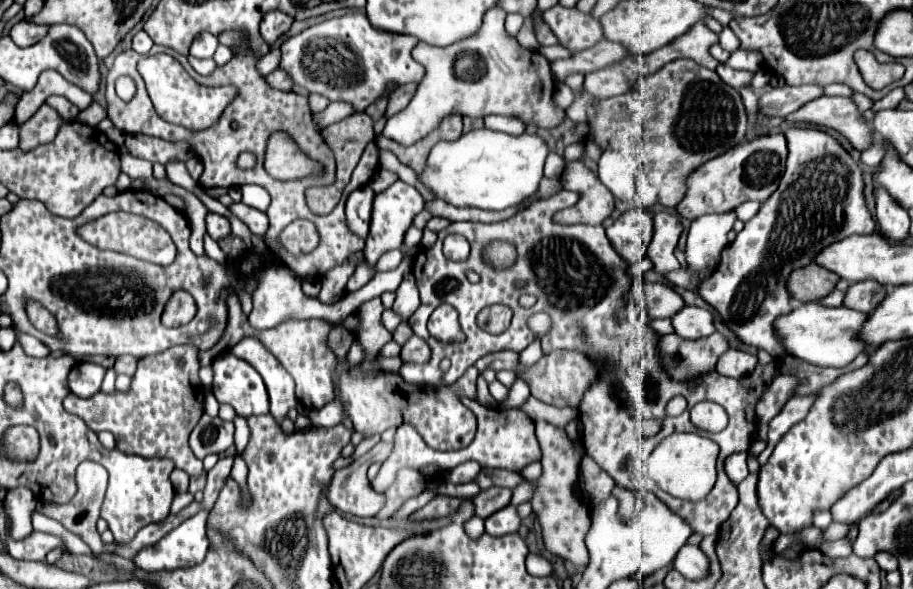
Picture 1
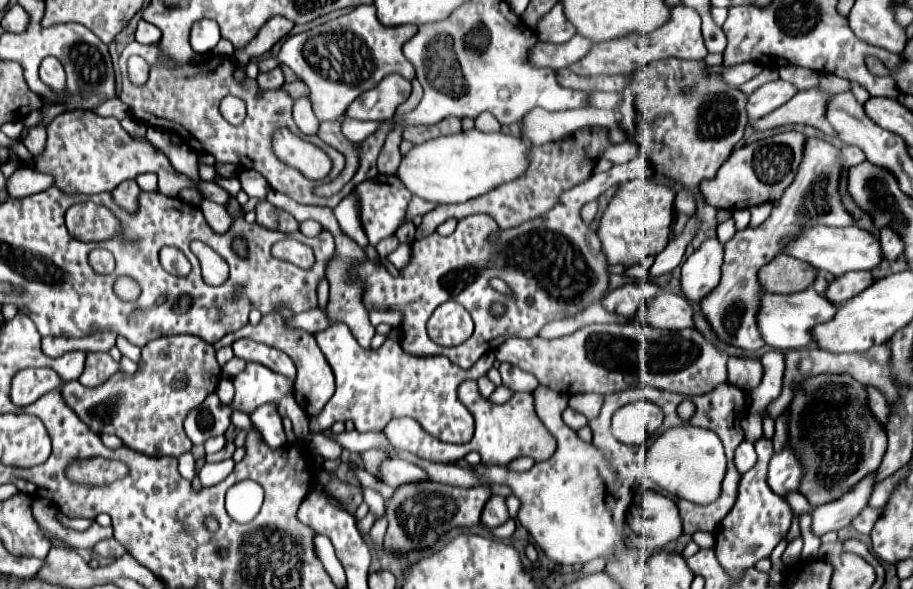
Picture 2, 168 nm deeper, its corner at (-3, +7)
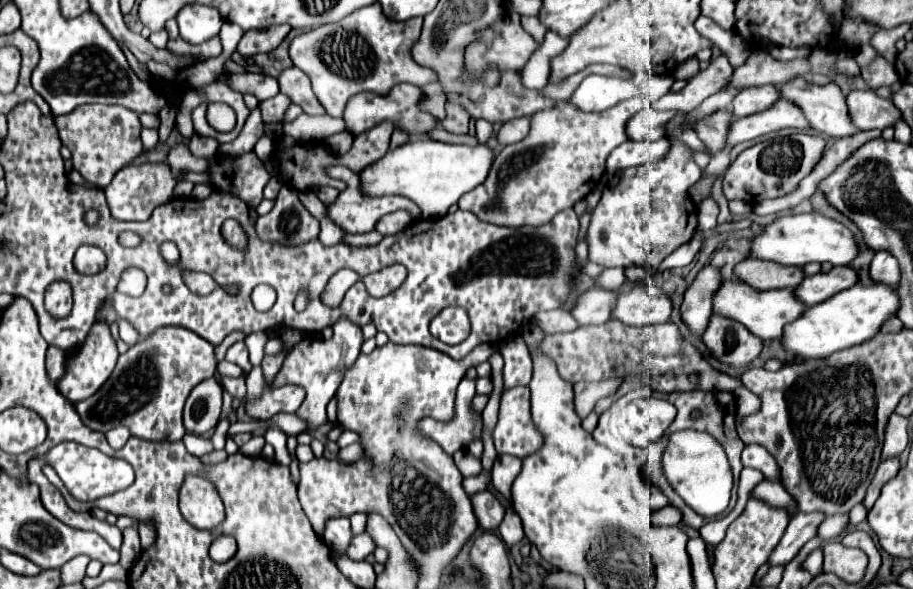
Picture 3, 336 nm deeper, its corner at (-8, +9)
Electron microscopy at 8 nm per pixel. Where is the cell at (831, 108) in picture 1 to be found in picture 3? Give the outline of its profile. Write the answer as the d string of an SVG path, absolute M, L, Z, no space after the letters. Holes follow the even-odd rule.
M775 101L769 109L733 119L729 125L725 147L735 147L737 143L751 141L757 135L767 135L771 131L779 131L785 127L797 127L807 129L809 123L805 117L801 117L801 111L795 105L789 105L789 101Z

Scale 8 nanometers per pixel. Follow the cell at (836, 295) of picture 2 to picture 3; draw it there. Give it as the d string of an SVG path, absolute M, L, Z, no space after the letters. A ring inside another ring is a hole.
M845 265L833 267L829 273L817 273L805 277L795 289L793 295L803 301L807 307L813 307L839 291L845 291L857 283L857 273Z

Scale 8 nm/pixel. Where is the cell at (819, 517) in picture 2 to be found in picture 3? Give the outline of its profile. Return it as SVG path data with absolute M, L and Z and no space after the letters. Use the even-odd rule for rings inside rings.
M795 513L785 529L785 535L781 537L781 541L777 543L777 547L773 549L773 553L767 561L769 567L787 565L797 555L801 545L805 545L805 541L815 537L817 525L823 519L825 517L821 517L821 513Z

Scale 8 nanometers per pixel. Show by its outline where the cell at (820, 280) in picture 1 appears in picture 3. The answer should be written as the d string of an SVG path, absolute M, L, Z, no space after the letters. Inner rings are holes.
M747 257L733 269L735 277L755 289L793 289L803 281L801 267L777 265L771 261L761 261L755 257Z

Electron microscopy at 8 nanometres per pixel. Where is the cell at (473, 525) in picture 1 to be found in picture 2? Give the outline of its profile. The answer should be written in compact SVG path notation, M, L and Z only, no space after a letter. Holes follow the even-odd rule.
M510 519L510 521L506 521L504 525L500 525L500 527L496 527L496 529L488 529L488 533L490 533L492 537L496 537L496 539L508 539L508 537L512 537L512 533L514 533L514 521Z

